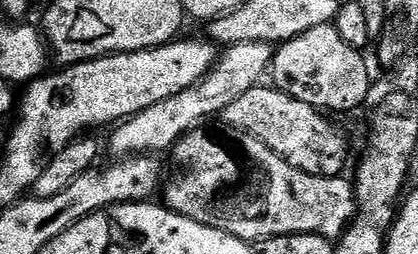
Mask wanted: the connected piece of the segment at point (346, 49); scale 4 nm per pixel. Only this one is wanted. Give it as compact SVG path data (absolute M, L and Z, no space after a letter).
M330 24L327 26L320 26L319 28L311 28L311 32L303 32L299 36L295 36L291 40L287 40L286 42L280 43L276 47L275 53L273 55L273 64L271 67L271 78L273 74L273 79L271 79L272 85L283 91L287 96L291 96L295 100L303 100L303 104L311 104L315 109L320 110L322 112L333 112L329 110L357 110L360 111L365 104L365 97L367 96L367 92L369 91L369 87L371 85L371 77L369 78L369 70L365 67L365 62L363 59L362 51L356 50L355 48L351 48L349 44L347 44L347 40L343 40L343 36L339 36L339 32L337 31L336 25Z

